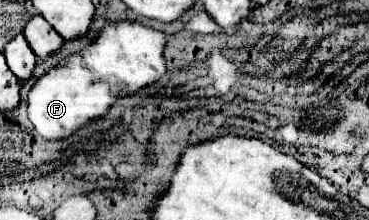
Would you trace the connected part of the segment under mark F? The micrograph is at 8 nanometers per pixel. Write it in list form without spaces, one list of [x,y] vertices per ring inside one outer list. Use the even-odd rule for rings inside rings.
[[[138,22],[108,24],[86,52],[74,54],[66,64],[46,72],[28,94],[28,116],[44,140],[66,140],[90,120],[102,118],[112,98],[132,96],[166,74],[166,36]]]

